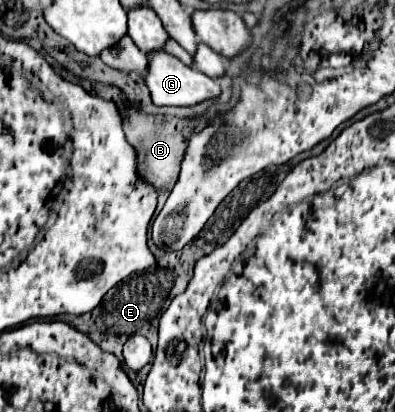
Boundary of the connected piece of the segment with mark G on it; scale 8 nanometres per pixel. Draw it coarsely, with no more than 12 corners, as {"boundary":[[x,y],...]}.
{"boundary":[[165,51],[145,83],[155,105],[193,107],[221,95],[215,79]]}

